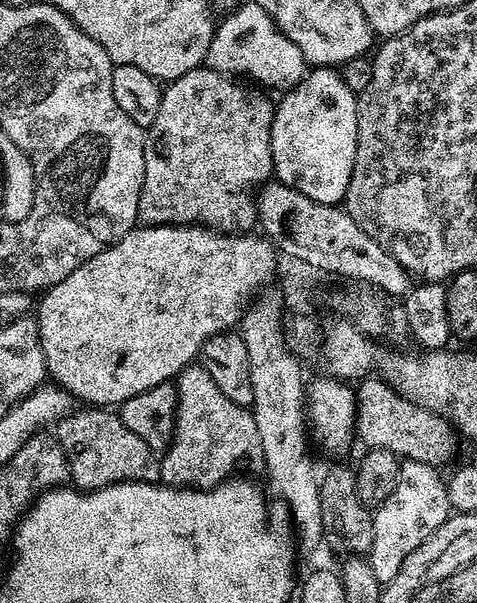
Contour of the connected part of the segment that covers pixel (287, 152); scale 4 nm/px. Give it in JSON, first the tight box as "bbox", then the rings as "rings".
{"bbox":[271,68,359,206],"rings":[[[316,68],[280,96],[271,128],[271,159],[279,181],[317,203],[338,206],[346,198],[357,155],[359,101],[345,82],[334,85],[331,73],[330,68]]]}

